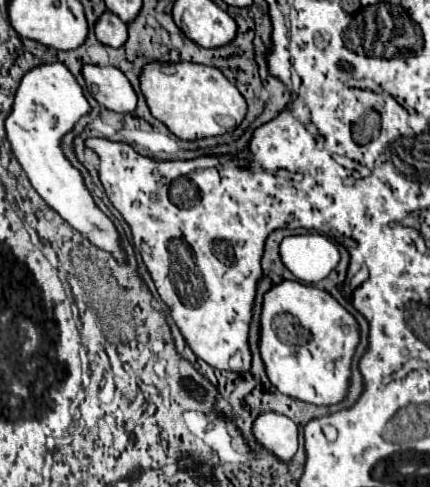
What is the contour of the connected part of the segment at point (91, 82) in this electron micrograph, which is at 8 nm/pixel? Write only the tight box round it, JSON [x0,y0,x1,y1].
[83,65,137,113]

